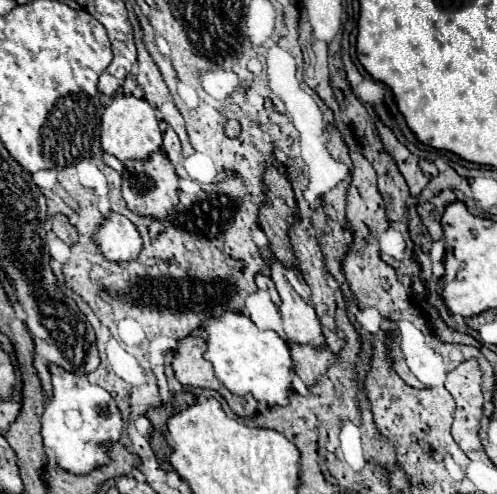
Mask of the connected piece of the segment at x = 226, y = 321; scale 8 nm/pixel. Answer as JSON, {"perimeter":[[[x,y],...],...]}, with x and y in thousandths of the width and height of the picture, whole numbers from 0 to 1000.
{"perimeter":[[[451,632],[443,644],[414,644],[402,668],[414,680],[410,725],[427,733],[435,765],[463,794],[483,802],[507,798],[515,810],[539,818],[579,818],[579,798],[588,789],[588,725],[579,696],[551,668],[515,664],[515,656],[483,632]]]}

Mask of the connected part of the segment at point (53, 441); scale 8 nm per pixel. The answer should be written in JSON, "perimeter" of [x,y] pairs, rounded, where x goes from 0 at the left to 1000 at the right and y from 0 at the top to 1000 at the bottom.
{"perimeter":[[[97,741],[105,757],[105,802],[93,802],[85,838],[85,887],[121,947],[145,960],[177,960],[193,943],[217,935],[213,895],[233,895],[249,870],[241,830],[229,806],[173,765],[145,757],[121,741]]]}

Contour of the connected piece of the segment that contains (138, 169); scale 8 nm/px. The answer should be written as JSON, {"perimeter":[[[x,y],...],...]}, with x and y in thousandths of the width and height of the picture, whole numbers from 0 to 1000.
{"perimeter":[[[326,304],[310,308],[298,324],[254,324],[245,364],[245,397],[258,421],[274,433],[334,441],[338,425],[358,409],[358,356]]]}

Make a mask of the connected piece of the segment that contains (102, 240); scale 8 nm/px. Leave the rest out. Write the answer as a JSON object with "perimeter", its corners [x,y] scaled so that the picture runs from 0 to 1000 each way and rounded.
{"perimeter":[[[221,429],[221,437],[205,445],[205,453],[185,474],[185,486],[221,530],[270,526],[286,502],[286,482],[274,457],[254,437],[233,429]]]}

